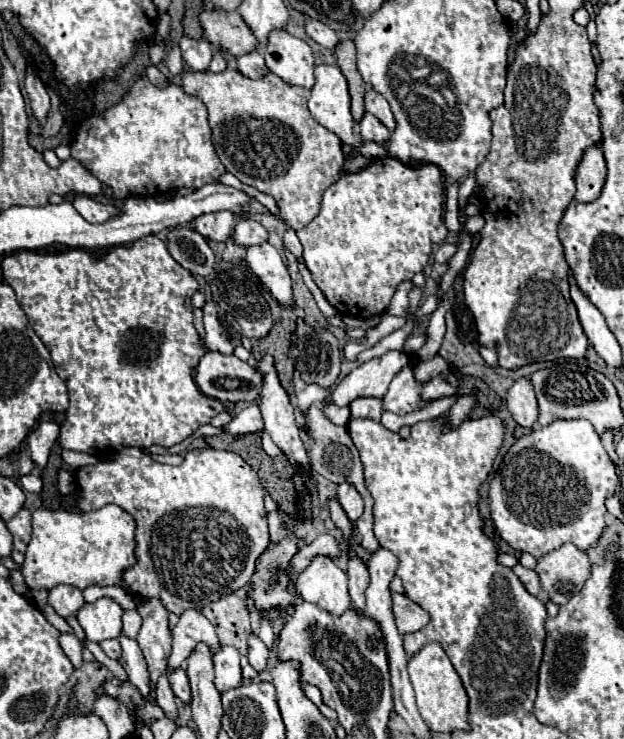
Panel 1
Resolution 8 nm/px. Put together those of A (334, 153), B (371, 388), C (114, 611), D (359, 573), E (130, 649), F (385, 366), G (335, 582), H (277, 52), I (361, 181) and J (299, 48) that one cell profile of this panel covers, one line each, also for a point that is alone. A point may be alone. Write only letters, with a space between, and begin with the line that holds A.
A
B F
C
D
E
G
H J
I

